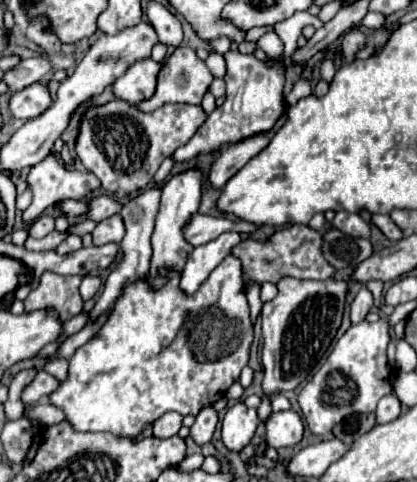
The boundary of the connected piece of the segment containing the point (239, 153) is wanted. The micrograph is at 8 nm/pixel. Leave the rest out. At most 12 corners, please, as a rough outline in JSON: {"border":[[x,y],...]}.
{"border":[[287,112],[267,132],[237,140],[213,164],[211,184],[223,188],[275,132]]}

